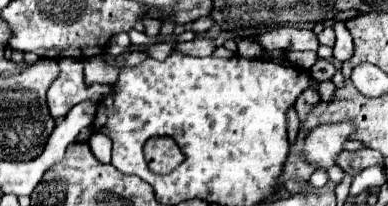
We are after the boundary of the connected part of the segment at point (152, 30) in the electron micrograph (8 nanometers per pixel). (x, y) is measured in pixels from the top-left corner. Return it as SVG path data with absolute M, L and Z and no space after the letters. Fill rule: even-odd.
M143 16L142 18L140 18L141 22L144 25L145 33L149 36L149 37L155 37L159 34L162 23L161 21L157 20L157 19L152 19L149 18L147 16Z

